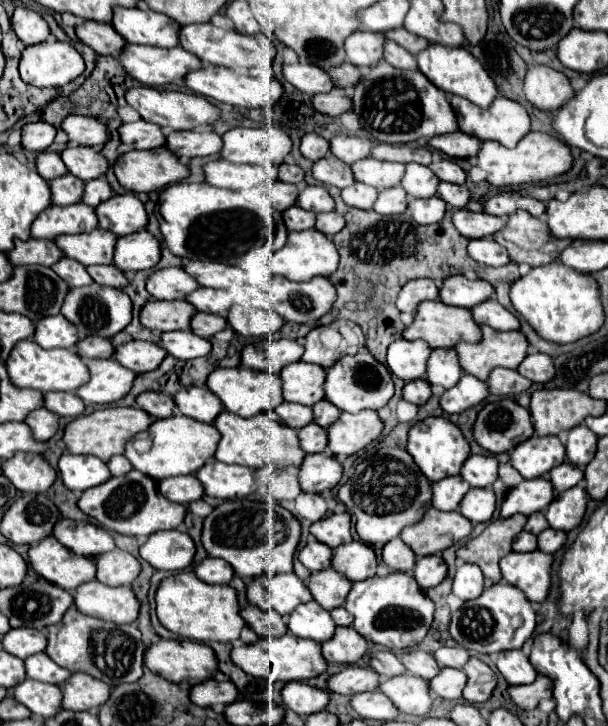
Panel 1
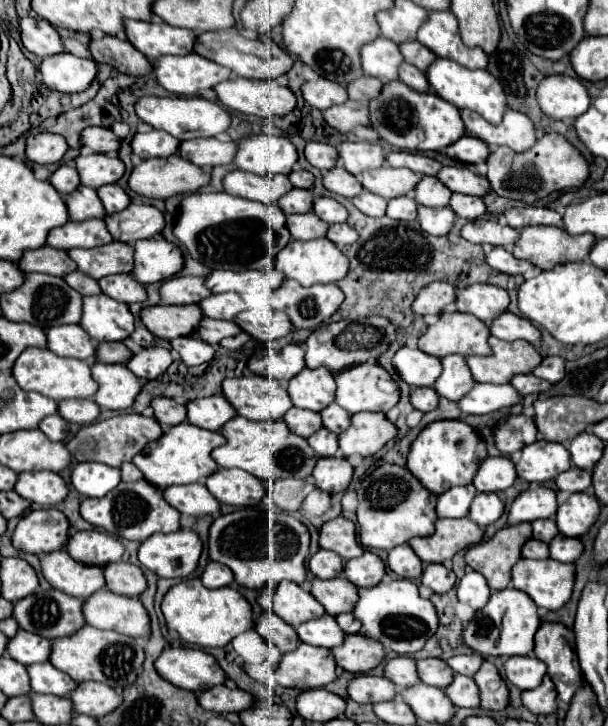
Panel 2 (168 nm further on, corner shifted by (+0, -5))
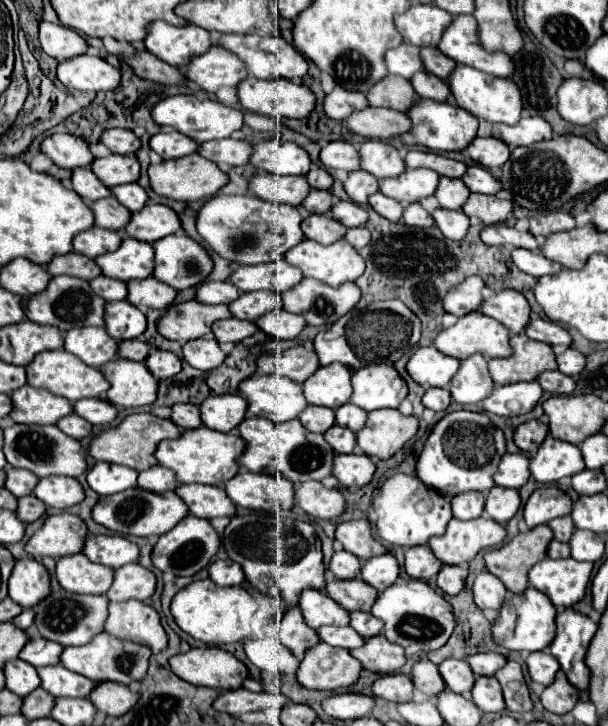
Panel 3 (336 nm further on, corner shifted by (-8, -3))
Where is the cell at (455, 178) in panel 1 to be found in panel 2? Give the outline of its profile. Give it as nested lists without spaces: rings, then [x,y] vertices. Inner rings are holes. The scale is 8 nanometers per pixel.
[[[444,167],[438,173],[438,179],[448,185],[448,189],[452,189],[454,193],[462,193],[462,195],[476,195],[476,197],[484,197],[490,193],[490,185],[484,177],[474,175],[470,169],[466,167]]]

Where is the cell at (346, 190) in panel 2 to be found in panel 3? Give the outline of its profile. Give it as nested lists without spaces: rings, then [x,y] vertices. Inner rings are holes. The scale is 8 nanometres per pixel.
[[[352,171],[344,181],[344,189],[352,201],[364,205],[368,203],[368,195],[378,191],[378,179],[366,171]]]

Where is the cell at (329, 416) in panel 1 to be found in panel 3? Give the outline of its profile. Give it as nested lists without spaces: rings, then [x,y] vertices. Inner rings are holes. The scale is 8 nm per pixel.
[[[344,403],[342,407],[336,409],[336,423],[358,433],[366,423],[366,415],[368,413],[360,411],[360,407],[354,407],[352,403]]]

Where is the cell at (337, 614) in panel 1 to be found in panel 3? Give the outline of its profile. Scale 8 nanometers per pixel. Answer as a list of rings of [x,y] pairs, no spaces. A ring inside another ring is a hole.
[[[354,611],[354,613],[350,613],[350,627],[354,627],[364,639],[368,639],[368,637],[374,637],[380,633],[382,621],[376,619],[372,613]]]

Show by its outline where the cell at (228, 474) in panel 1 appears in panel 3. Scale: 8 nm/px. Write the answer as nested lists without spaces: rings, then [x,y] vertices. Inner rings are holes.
[[[240,471],[224,485],[224,491],[236,505],[242,505],[246,509],[270,509],[272,503],[278,503],[282,509],[292,509],[294,505],[294,483],[280,475]]]

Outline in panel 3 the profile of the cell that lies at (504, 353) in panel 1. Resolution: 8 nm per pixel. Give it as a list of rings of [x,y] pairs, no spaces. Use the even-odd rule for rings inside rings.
[[[522,333],[512,335],[510,345],[514,349],[510,357],[488,359],[488,371],[496,385],[534,381],[542,371],[556,369],[556,355],[550,345],[532,341]]]

